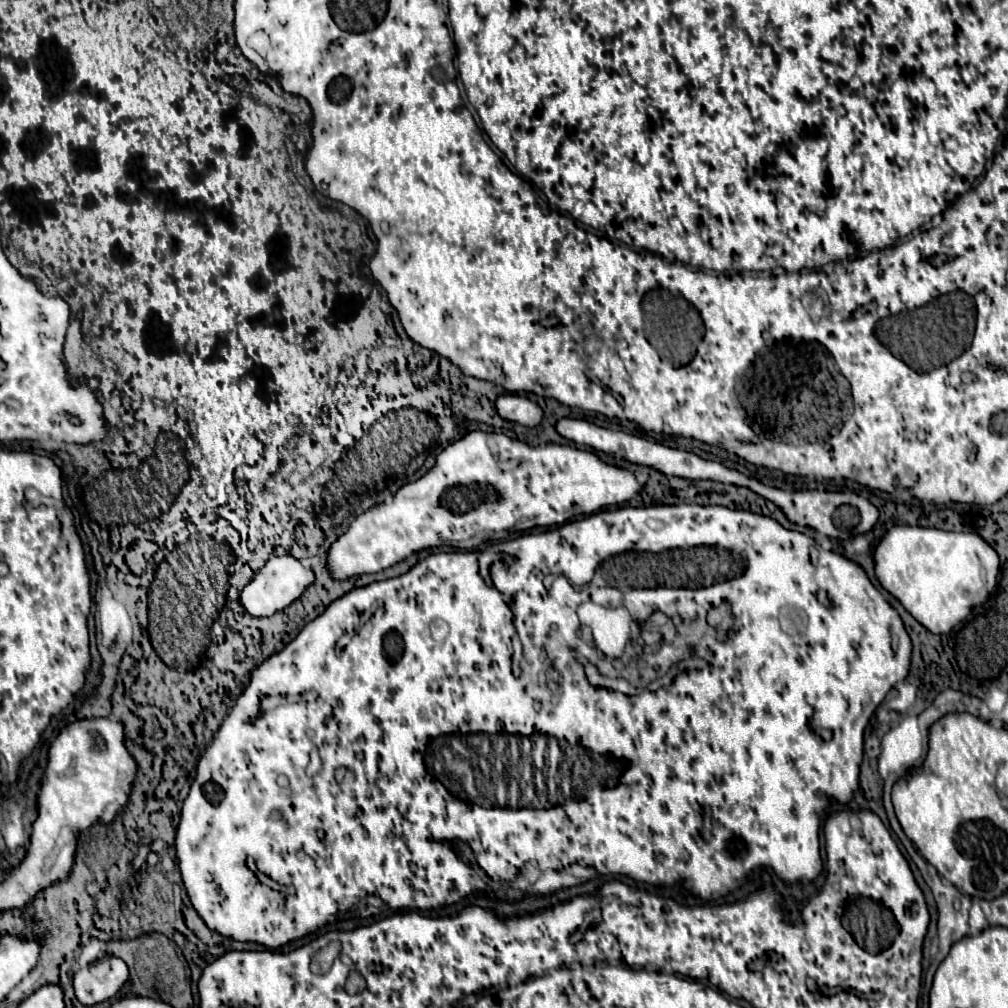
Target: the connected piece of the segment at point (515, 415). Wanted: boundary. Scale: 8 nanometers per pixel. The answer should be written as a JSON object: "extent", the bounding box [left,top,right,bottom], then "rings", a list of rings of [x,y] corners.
{"extent":[495,392,543,426],"rings":[[[509,392],[501,394],[495,406],[501,418],[523,424],[523,426],[537,426],[543,418],[541,406],[521,394],[509,394]]]}

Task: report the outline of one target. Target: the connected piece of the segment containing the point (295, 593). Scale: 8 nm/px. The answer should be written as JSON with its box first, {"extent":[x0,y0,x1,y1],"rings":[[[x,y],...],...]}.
{"extent":[239,556,313,618],"rings":[[[291,556],[269,558],[267,564],[243,586],[239,604],[243,606],[247,614],[257,616],[257,618],[267,618],[267,616],[273,616],[277,610],[289,606],[293,600],[297,600],[311,582],[313,582],[313,572],[301,566],[295,558]]]}

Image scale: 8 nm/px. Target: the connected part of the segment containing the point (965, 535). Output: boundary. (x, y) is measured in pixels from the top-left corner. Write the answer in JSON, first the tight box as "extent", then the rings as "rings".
{"extent":[875,526,999,634],"rings":[[[893,526],[879,546],[875,548],[875,574],[881,586],[891,592],[911,616],[935,634],[951,632],[959,622],[966,620],[977,606],[987,602],[987,596],[995,590],[999,576],[999,556],[991,544],[987,544],[975,532],[947,532],[939,528],[921,526]]]}

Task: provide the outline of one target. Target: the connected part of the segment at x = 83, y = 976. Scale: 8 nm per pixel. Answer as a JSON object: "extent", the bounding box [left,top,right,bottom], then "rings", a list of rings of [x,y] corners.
{"extent":[75,956,127,1006],"rings":[[[105,956],[103,960],[93,962],[75,974],[75,996],[85,1006],[105,1002],[119,992],[127,978],[127,964],[117,956]]]}

